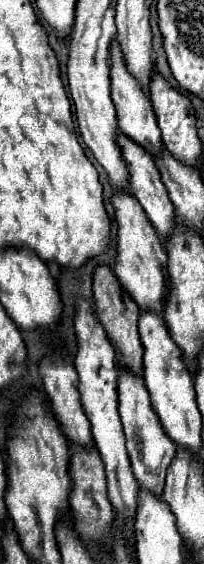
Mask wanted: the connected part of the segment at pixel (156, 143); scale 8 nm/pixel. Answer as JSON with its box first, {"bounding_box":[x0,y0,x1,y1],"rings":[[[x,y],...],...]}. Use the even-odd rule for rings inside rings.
{"bounding_box":[110,38,162,154],"rings":[[[116,38],[110,42],[110,94],[112,94],[112,102],[116,106],[116,116],[118,116],[120,130],[126,136],[130,136],[134,142],[138,142],[146,152],[160,154],[160,150],[162,150],[160,128],[156,124],[156,116],[154,116],[150,98],[148,98],[148,94],[144,94],[140,82],[128,72],[126,64],[124,64],[122,48],[120,48]]]}

